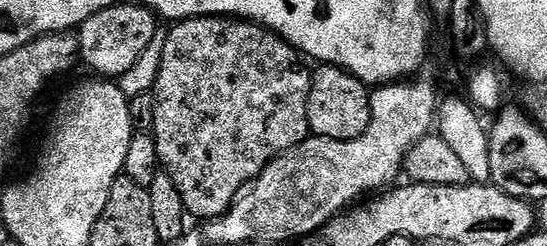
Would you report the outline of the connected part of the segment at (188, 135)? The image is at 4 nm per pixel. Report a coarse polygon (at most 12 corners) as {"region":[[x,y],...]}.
{"region":[[265,26],[162,42],[158,161],[201,220],[311,137],[311,71]]}

